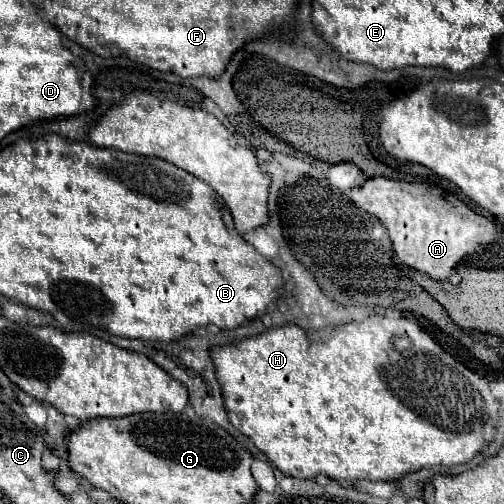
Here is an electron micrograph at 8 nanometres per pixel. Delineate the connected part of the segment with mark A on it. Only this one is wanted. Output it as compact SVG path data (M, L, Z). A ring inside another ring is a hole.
M371 178L361 188L351 190L351 200L363 208L365 212L379 218L379 222L389 230L395 254L399 262L419 272L429 274L435 280L449 280L457 284L461 280L459 264L467 258L475 258L479 254L489 252L489 248L497 242L497 228L491 220L475 214L465 202L457 196L441 190L439 186L431 184L411 184L411 182L397 182L389 178Z

